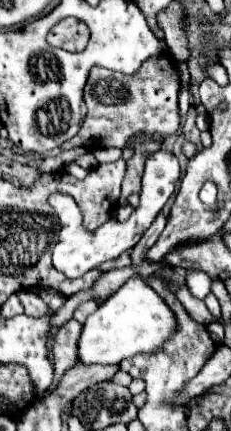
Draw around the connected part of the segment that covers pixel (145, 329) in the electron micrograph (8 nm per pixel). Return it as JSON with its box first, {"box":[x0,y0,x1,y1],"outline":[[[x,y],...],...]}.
{"box":[78,275,178,365],"outline":[[[134,275],[86,319],[78,343],[78,357],[82,363],[116,365],[140,353],[156,353],[170,341],[176,327],[178,319],[174,311],[168,309],[168,303],[144,281],[144,277]]]}

